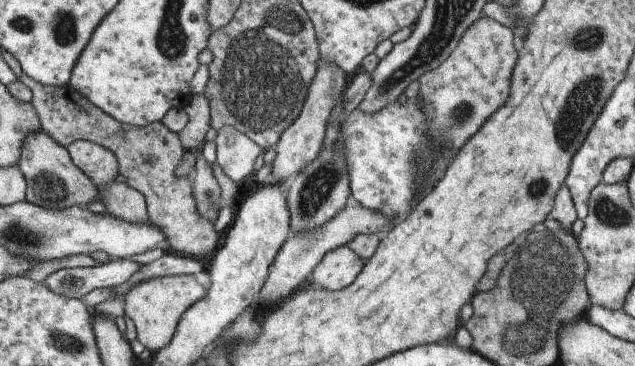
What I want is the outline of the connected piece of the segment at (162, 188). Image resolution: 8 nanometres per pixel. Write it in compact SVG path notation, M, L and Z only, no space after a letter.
M24 72L17 77L17 80L31 91L31 105L39 117L39 125L54 142L66 148L69 143L77 139L87 139L92 143L108 148L115 155L119 174L126 178L125 183L145 197L147 221L162 230L165 241L169 245L168 251L209 261L210 256L217 249L216 233L214 233L210 221L201 218L195 208L191 188L192 177L187 178L177 174L176 169L185 151L176 132L170 131L161 121L152 122L142 127L120 123L117 119L110 117L94 106L84 96L75 92L68 84L64 86L45 86L31 80Z

